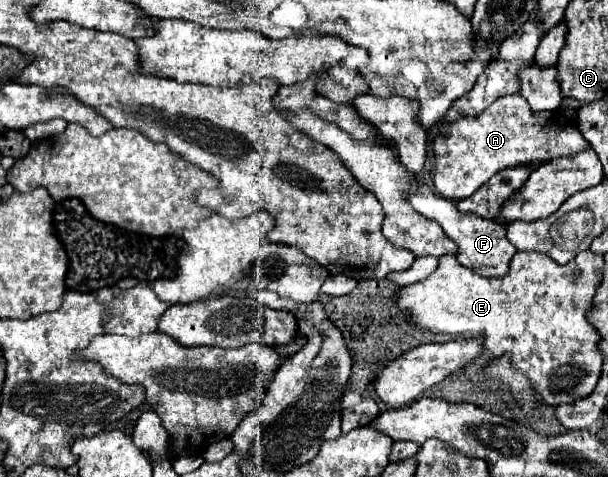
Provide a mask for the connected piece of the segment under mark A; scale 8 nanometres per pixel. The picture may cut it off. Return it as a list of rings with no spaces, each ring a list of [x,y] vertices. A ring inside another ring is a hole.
[[[520,94],[500,96],[496,102],[492,102],[486,110],[482,110],[480,116],[460,116],[454,122],[446,122],[444,118],[434,122],[434,128],[440,130],[440,134],[432,140],[432,152],[434,152],[434,188],[440,196],[448,200],[462,200],[472,196],[482,184],[486,184],[492,174],[500,172],[500,168],[512,168],[516,164],[540,164],[558,156],[574,156],[576,152],[582,152],[590,148],[590,144],[584,140],[578,126],[560,116],[558,112],[532,112],[528,102]]]

